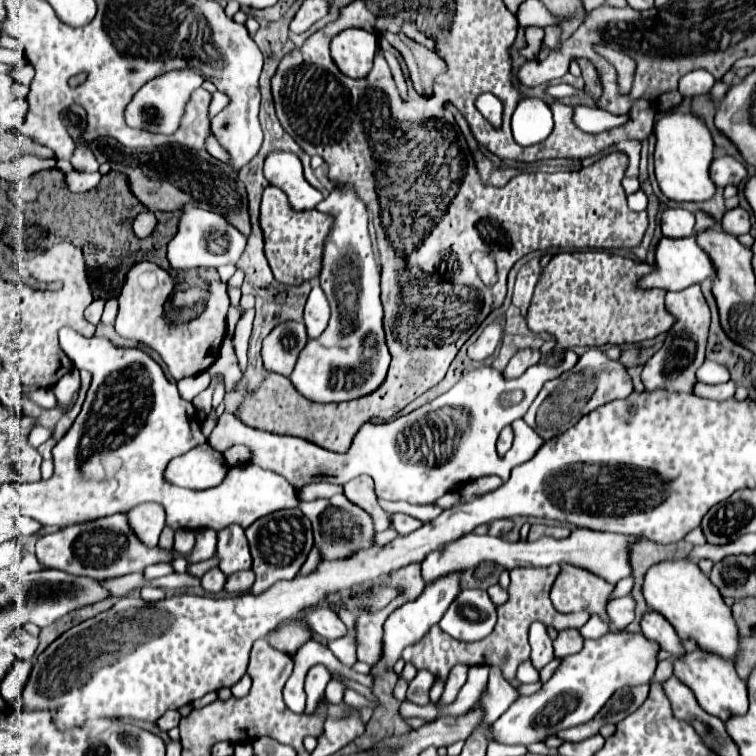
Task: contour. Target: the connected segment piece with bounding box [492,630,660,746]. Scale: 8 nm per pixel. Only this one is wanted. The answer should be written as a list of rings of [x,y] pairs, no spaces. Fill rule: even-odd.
[[[608,632],[598,640],[584,640],[582,650],[564,656],[552,678],[536,694],[516,698],[492,724],[496,742],[528,746],[542,742],[548,734],[592,720],[616,690],[650,682],[658,664],[658,652],[658,642],[650,642],[640,632]]]

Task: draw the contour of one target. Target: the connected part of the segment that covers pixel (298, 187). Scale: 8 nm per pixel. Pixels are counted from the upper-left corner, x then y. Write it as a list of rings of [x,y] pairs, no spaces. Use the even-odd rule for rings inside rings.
[[[270,152],[264,162],[264,176],[270,186],[278,186],[288,196],[292,210],[312,210],[324,198],[306,182],[302,162],[292,152]]]

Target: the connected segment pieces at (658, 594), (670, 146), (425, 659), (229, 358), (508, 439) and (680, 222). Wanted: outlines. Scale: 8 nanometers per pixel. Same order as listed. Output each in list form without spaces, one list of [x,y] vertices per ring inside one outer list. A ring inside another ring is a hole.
[[[664,560],[654,564],[642,584],[646,604],[668,618],[680,638],[696,638],[702,650],[714,652],[726,660],[734,660],[738,650],[738,628],[730,608],[724,604],[718,588],[690,560]]]
[[[670,112],[654,122],[654,136],[654,174],[662,194],[676,202],[702,202],[712,198],[716,188],[708,168],[714,158],[714,142],[706,124],[692,112]]]
[[[548,566],[548,568],[518,568],[510,572],[510,586],[508,586],[508,602],[498,606],[498,622],[496,628],[488,634],[488,638],[482,638],[478,642],[460,642],[456,638],[452,638],[443,632],[438,624],[434,624],[428,632],[426,638],[422,638],[420,642],[416,642],[414,646],[408,646],[402,654],[402,658],[406,662],[412,662],[416,668],[426,668],[430,670],[436,678],[446,680],[448,672],[452,666],[456,664],[500,664],[504,678],[512,680],[514,672],[518,668],[520,662],[530,658],[530,646],[528,646],[528,628],[532,622],[544,622],[550,624],[557,631],[566,628],[582,628],[588,618],[590,612],[588,610],[580,610],[574,614],[560,614],[554,610],[552,602],[550,602],[550,588],[556,580],[556,576],[560,574],[560,566]]]
[[[223,340],[217,361],[207,370],[211,374],[224,374],[226,392],[232,392],[239,382],[242,373],[234,351],[232,340]]]
[[[511,425],[506,426],[500,433],[497,440],[496,448],[500,456],[505,455],[505,453],[511,448],[513,442],[513,430]]]
[[[668,208],[660,216],[662,234],[668,238],[686,238],[694,234],[694,214],[684,208]]]

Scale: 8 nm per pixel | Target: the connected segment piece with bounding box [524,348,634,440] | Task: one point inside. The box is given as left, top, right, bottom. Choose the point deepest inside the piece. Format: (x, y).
(595, 380)

